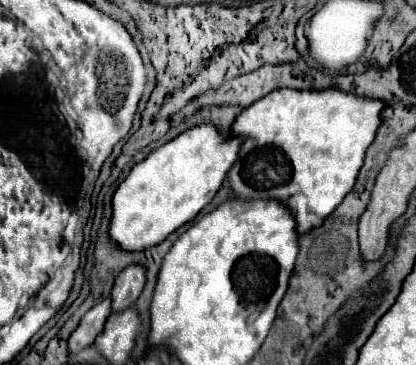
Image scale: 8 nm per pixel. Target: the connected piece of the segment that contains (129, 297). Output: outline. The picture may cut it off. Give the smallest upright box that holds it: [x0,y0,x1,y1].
[112,266,146,312]

